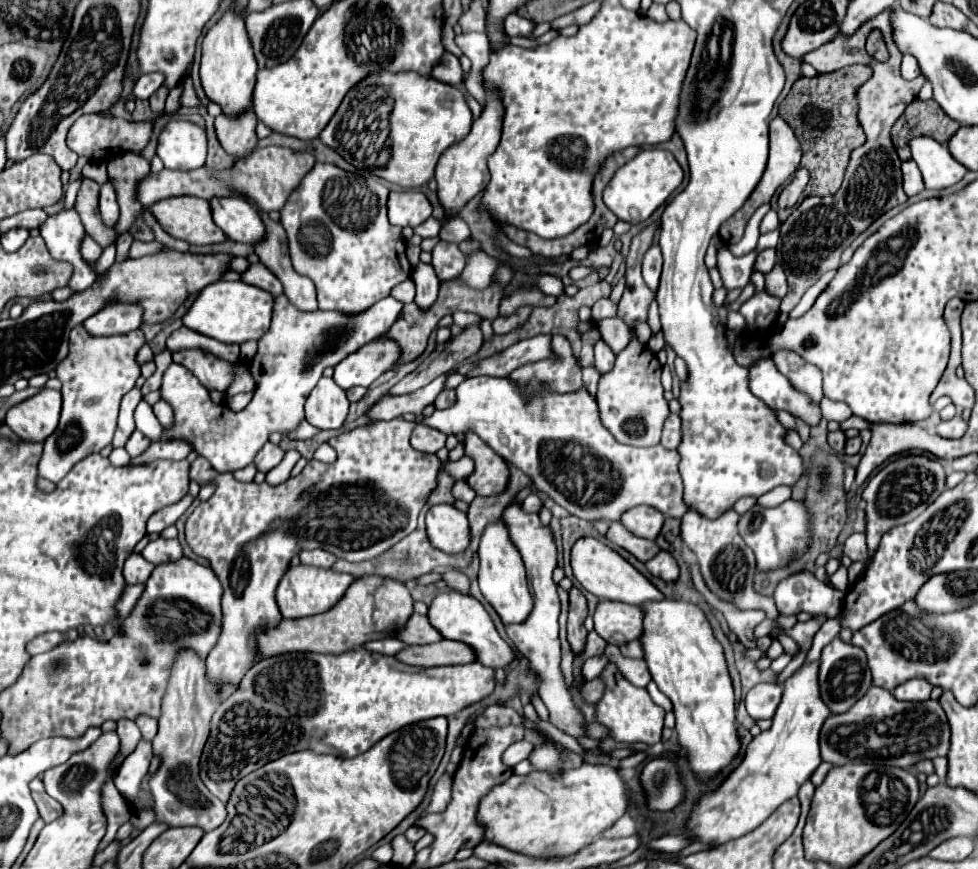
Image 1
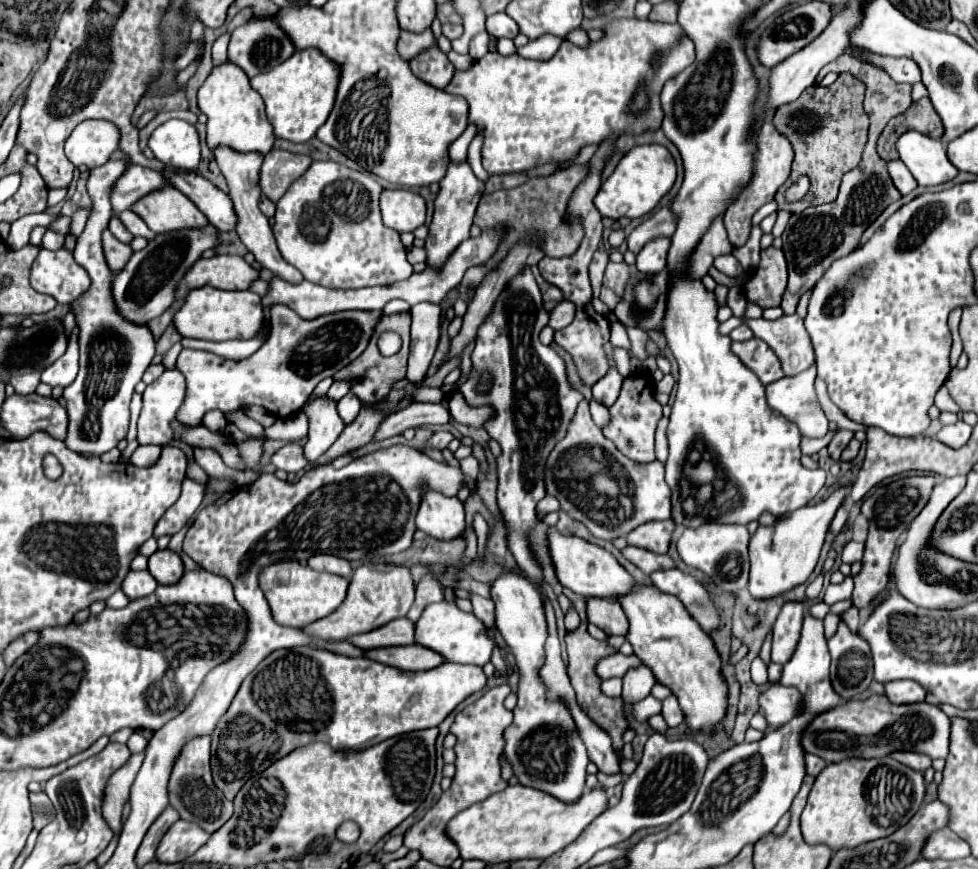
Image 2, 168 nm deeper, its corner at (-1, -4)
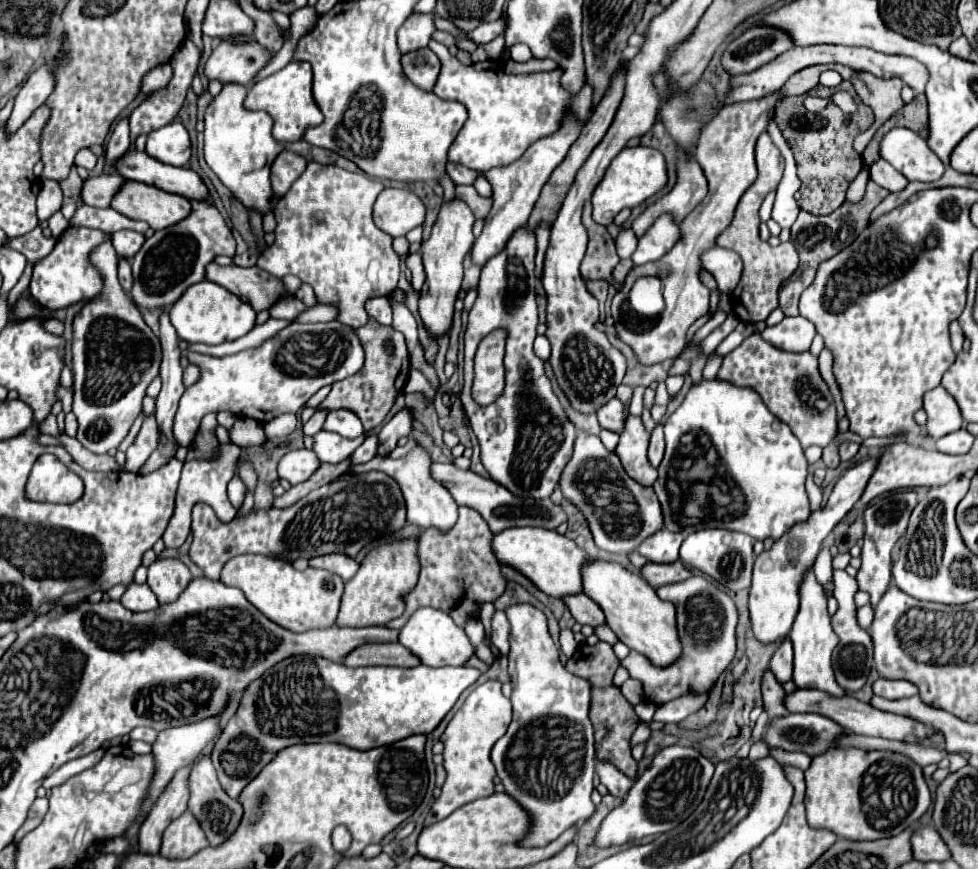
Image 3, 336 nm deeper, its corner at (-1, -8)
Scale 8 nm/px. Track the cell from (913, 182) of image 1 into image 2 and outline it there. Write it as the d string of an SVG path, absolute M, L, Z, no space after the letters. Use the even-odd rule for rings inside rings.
M892 159L892 161L888 161L888 173L890 173L892 181L894 181L894 187L896 187L902 195L910 193L910 191L918 185L916 179L910 175L908 167L906 167L900 159Z

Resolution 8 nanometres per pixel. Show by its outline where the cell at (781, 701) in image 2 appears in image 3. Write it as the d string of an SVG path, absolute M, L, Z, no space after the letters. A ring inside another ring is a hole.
M796 689L792 693L786 693L784 705L788 709L788 713L816 713L816 715L824 715L828 719L834 719L838 725L842 725L846 731L856 733L856 735L870 735L870 737L886 737L886 739L916 739L916 741L924 741L928 735L932 735L936 729L930 729L910 717L902 717L902 715L894 715L894 713L886 713L880 711L876 707L870 707L868 703L862 703L858 699L854 699L852 695L844 695L844 697L832 697L830 693L818 691L818 689Z

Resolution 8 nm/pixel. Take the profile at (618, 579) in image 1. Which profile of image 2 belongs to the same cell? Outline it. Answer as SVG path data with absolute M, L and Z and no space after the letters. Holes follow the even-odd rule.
M556 527L548 529L546 539L548 539L548 551L554 563L554 571L562 587L568 587L584 597L616 597L616 595L624 595L636 585L634 579L626 573L626 569L618 565L618 561L602 547L592 545L574 535L562 535Z

